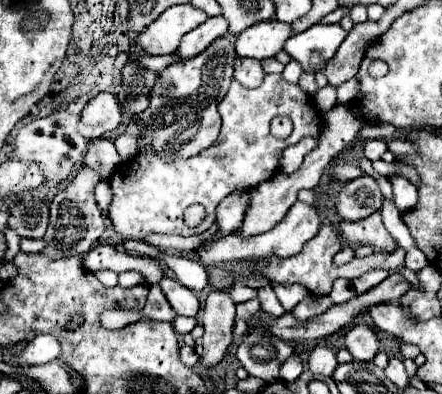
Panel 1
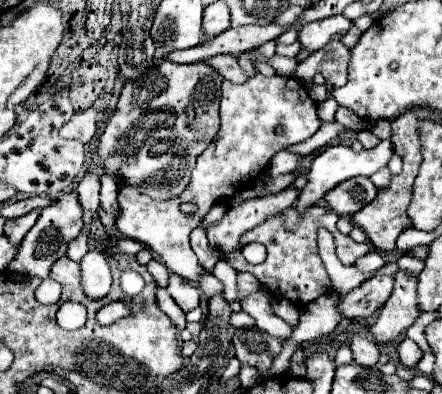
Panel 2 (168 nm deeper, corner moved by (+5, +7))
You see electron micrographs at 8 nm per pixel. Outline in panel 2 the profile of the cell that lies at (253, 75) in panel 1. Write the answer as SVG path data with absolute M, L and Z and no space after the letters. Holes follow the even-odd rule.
M220 54L220 56L208 58L206 64L212 66L222 78L226 78L226 80L230 80L230 82L242 84L242 82L246 80L246 74L242 72L242 68L240 68L240 64L238 64L238 58L230 56L230 54Z

